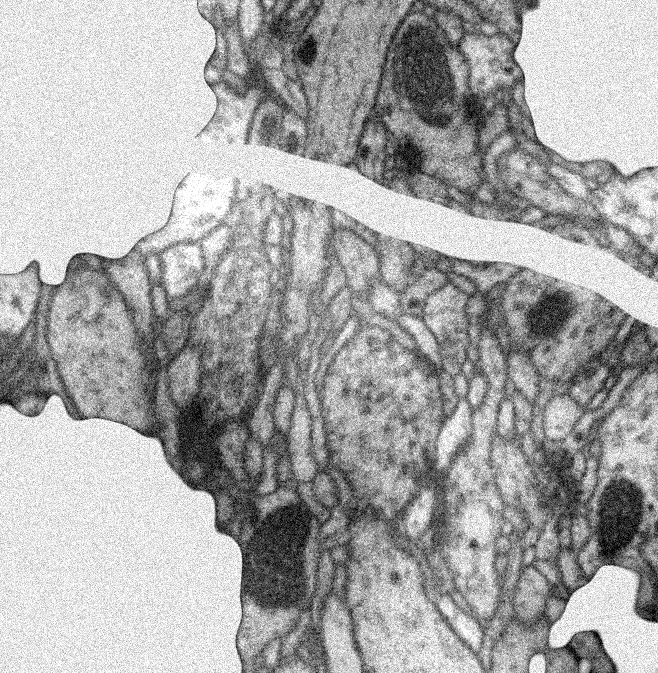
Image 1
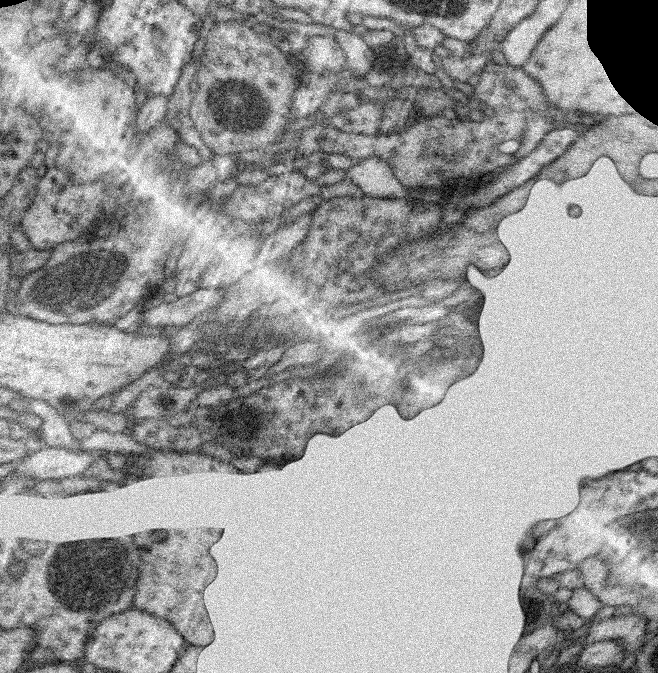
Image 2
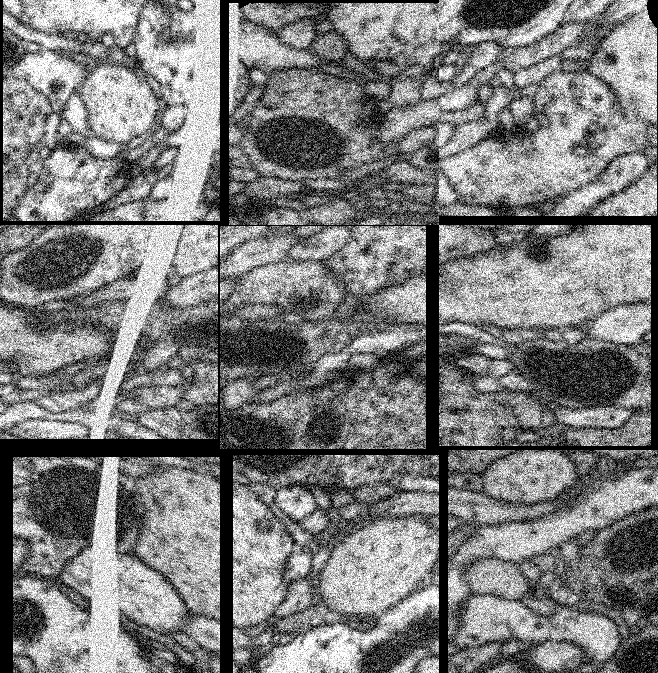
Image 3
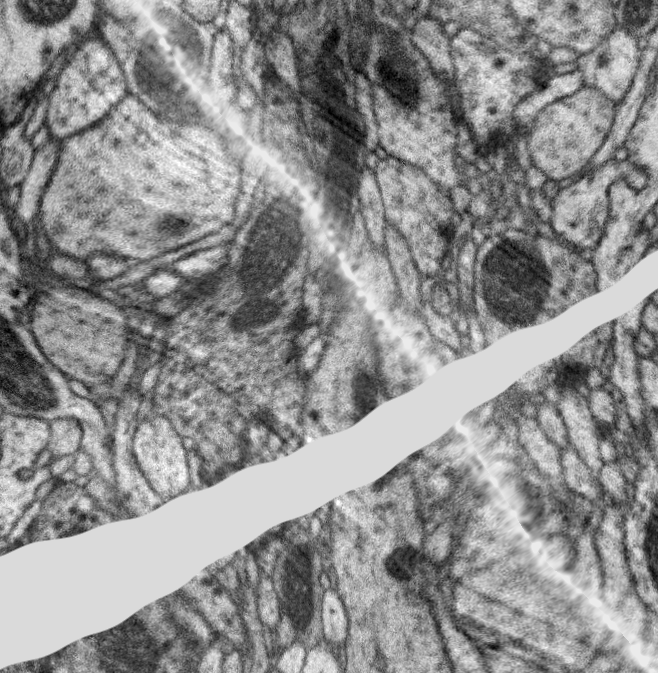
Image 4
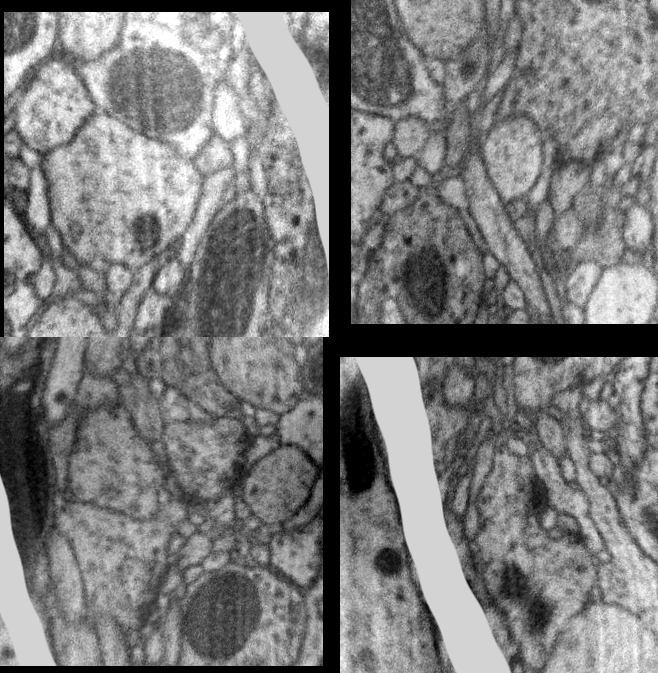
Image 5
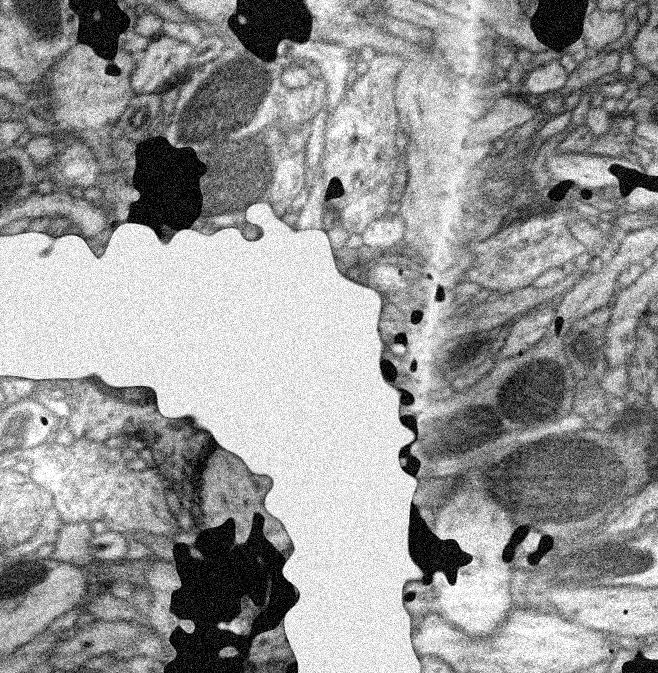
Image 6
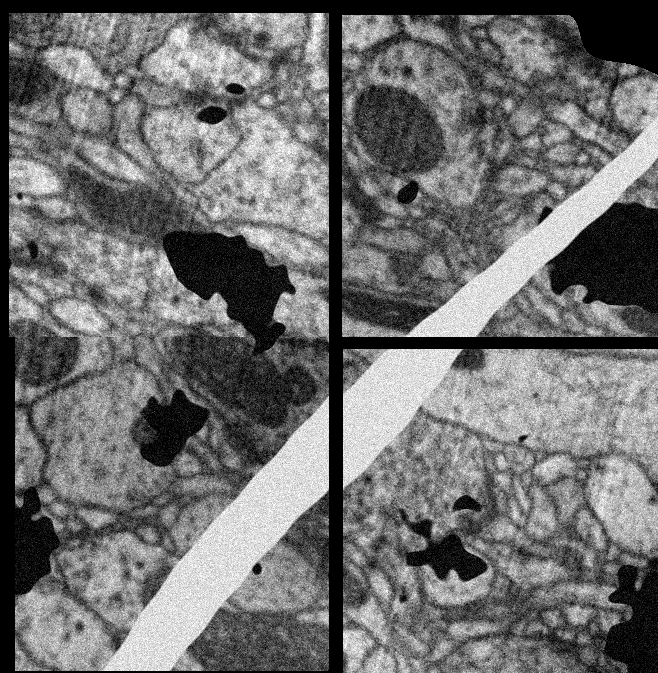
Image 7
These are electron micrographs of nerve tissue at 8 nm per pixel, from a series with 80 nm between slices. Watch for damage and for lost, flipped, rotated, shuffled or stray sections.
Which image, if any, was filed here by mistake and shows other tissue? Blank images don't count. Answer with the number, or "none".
6

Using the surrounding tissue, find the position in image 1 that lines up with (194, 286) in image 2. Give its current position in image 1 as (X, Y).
(396, 185)

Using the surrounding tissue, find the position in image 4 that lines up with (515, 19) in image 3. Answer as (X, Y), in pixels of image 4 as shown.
(649, 545)

